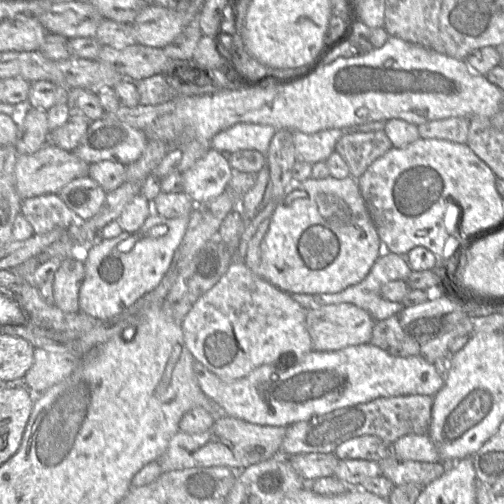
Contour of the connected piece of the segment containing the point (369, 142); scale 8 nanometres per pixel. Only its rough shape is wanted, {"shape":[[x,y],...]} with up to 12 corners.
{"shape":[[384,130],[341,137],[335,151],[358,179],[393,147]]}

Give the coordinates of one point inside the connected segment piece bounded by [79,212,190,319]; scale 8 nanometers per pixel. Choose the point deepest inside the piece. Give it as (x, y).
(119, 271)

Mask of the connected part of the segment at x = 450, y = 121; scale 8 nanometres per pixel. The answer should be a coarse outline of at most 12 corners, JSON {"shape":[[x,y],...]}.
{"shape":[[469,118],[418,125],[422,139],[467,144]]}

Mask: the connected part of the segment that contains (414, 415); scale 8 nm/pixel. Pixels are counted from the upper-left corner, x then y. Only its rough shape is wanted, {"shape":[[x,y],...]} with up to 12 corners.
{"shape":[[433,396],[379,397],[287,427],[279,454],[428,434]]}

